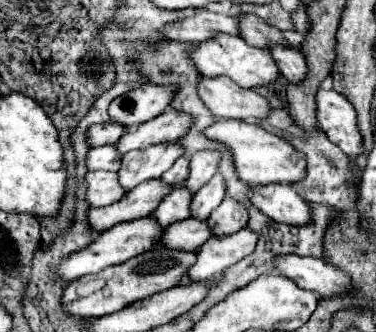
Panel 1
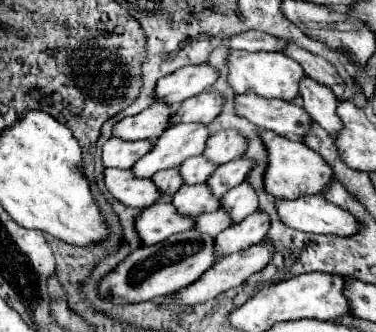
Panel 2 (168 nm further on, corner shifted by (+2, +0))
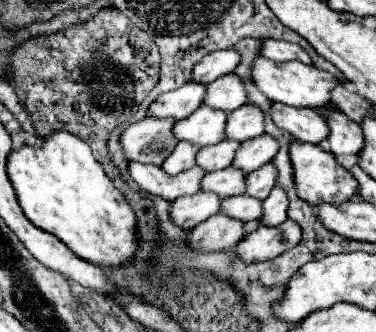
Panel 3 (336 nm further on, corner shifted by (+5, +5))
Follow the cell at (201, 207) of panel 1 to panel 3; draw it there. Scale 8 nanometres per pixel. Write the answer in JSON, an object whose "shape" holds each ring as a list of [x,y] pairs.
{"shape":[[[269,134],[255,136],[253,140],[245,140],[245,144],[241,144],[241,148],[235,154],[233,168],[239,168],[245,174],[249,174],[261,168],[263,164],[271,162],[277,152],[279,152],[279,142],[273,136]]]}

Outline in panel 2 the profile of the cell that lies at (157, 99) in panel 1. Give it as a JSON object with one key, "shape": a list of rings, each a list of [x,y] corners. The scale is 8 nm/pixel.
{"shape":[[[208,65],[182,67],[158,81],[154,89],[154,101],[162,101],[166,105],[176,107],[184,99],[206,91],[216,81],[216,77],[218,77],[216,69]]]}

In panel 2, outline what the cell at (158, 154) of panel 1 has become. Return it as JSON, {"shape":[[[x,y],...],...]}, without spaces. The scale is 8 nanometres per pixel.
{"shape":[[[174,125],[154,141],[154,147],[130,171],[140,179],[148,179],[160,169],[172,169],[184,159],[200,155],[208,135],[206,125]]]}

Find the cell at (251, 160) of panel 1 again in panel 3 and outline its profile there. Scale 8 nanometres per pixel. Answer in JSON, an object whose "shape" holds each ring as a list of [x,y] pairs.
{"shape":[[[293,142],[291,144],[291,162],[295,170],[295,184],[297,184],[297,194],[303,198],[307,204],[317,206],[317,204],[333,204],[339,206],[343,202],[349,202],[353,196],[359,192],[359,182],[355,176],[343,168],[331,152],[325,152],[321,146],[313,144],[303,144],[303,142]]]}

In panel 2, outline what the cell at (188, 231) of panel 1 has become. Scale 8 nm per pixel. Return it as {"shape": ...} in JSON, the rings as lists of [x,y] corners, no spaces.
{"shape":[[[212,211],[194,217],[194,229],[198,233],[208,233],[210,237],[216,237],[226,227],[230,227],[230,217],[224,211]]]}

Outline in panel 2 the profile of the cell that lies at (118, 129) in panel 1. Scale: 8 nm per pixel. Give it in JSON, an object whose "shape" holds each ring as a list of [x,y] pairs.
{"shape":[[[154,103],[148,109],[140,111],[138,115],[124,117],[112,129],[112,137],[120,137],[122,141],[136,141],[136,139],[156,139],[168,125],[168,117],[172,109],[164,103]]]}

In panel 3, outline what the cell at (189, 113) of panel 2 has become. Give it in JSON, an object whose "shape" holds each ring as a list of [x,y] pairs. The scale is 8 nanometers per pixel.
{"shape":[[[237,74],[221,76],[207,86],[205,104],[211,108],[233,112],[245,102],[247,102],[247,90],[243,86],[243,80]]]}

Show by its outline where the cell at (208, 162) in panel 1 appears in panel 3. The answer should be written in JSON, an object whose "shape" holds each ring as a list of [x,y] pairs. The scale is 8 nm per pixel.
{"shape":[[[241,106],[229,114],[227,130],[225,130],[227,138],[245,142],[249,138],[261,136],[265,132],[263,120],[265,120],[265,114],[259,106]]]}

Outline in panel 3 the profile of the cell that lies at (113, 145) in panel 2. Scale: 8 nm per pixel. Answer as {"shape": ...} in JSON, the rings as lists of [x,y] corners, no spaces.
{"shape":[[[147,116],[141,122],[131,124],[121,136],[127,158],[161,166],[179,144],[177,140],[173,140],[175,122],[177,120],[157,120]]]}

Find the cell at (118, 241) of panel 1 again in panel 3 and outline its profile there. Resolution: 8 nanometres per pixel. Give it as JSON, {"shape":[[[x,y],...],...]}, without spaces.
{"shape":[[[197,192],[193,196],[177,198],[171,204],[171,218],[183,228],[195,228],[199,222],[205,222],[221,210],[221,200],[223,198],[215,192]]]}

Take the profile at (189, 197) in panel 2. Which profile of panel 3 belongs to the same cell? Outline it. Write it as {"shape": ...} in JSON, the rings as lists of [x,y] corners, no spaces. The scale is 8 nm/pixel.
{"shape":[[[225,168],[217,172],[209,172],[209,176],[203,178],[201,188],[205,192],[215,192],[223,198],[227,196],[239,196],[245,192],[245,172],[237,168]]]}

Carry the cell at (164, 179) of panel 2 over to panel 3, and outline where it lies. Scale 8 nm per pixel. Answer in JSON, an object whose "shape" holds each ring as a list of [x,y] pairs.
{"shape":[[[179,142],[177,148],[173,150],[173,154],[161,164],[161,168],[171,176],[175,176],[179,172],[185,172],[185,170],[195,166],[197,152],[199,152],[199,148],[195,144],[181,144]]]}

